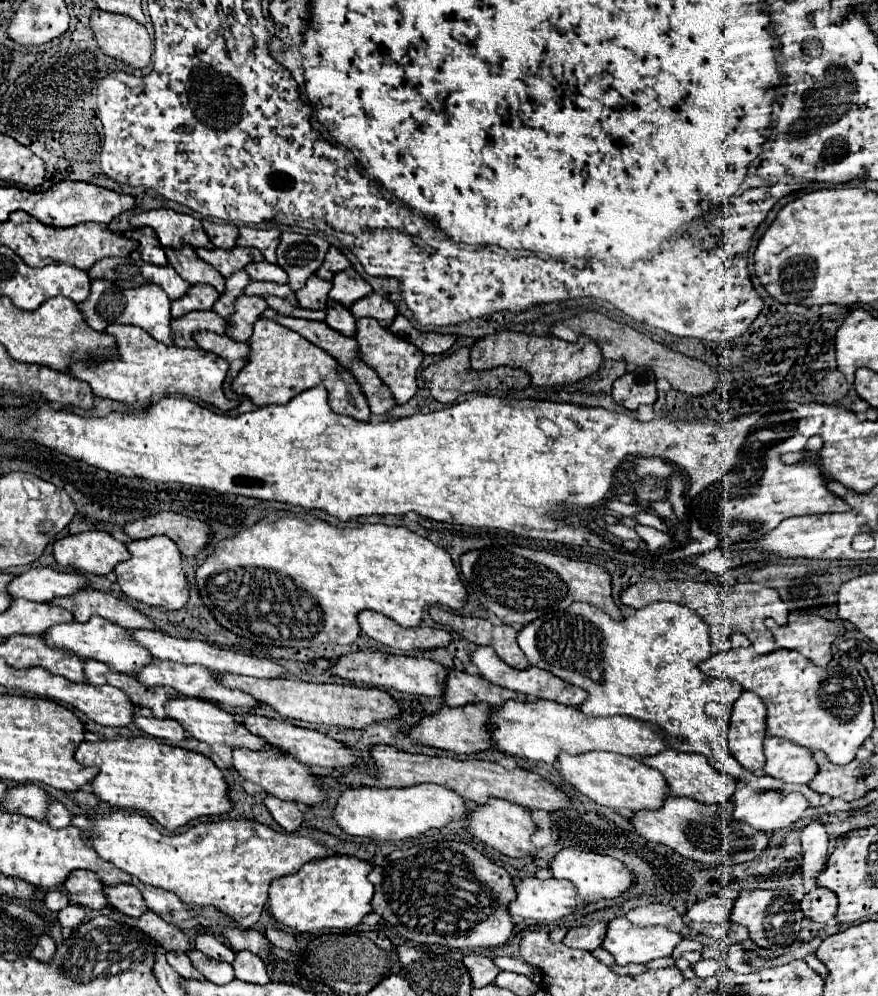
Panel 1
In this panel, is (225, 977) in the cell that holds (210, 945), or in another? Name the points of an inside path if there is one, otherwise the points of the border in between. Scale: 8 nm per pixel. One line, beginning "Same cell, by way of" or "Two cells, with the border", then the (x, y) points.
Two cells, with the border (192, 948), (199, 950), (200, 952), (203, 952), (206, 956), (208, 956), (209, 959), (232, 963)

